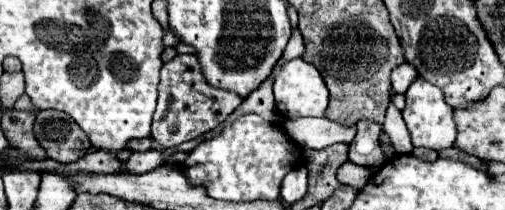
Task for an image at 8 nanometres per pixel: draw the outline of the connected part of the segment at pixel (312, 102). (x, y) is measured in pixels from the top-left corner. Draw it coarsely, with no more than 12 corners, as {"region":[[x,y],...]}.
{"region":[[303,58],[283,66],[279,114],[325,116],[329,90]]}

